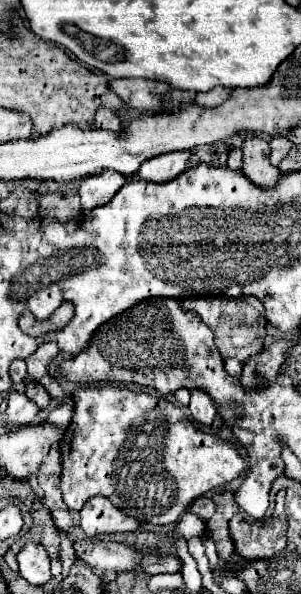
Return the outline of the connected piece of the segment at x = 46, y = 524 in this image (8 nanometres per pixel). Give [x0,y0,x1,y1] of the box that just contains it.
[31,500,61,558]

